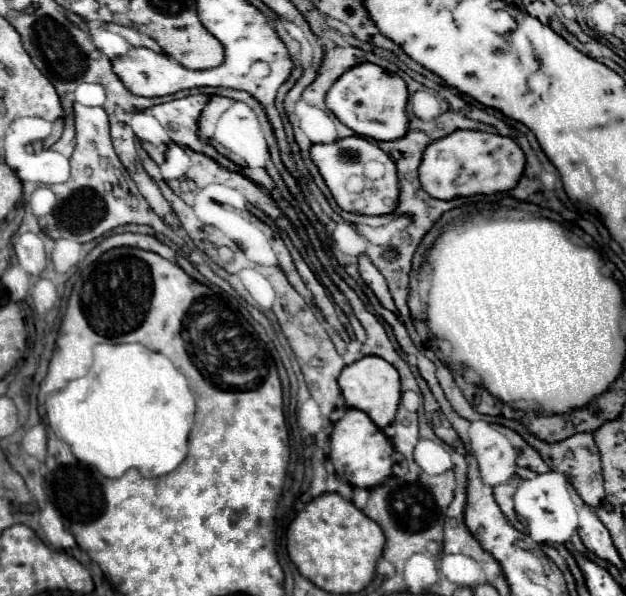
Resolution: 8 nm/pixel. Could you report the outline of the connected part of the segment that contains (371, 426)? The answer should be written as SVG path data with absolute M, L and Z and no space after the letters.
M347 409L345 417L333 425L329 449L329 459L335 467L337 477L351 483L353 487L371 489L391 475L393 445L385 437L385 433L359 409Z

